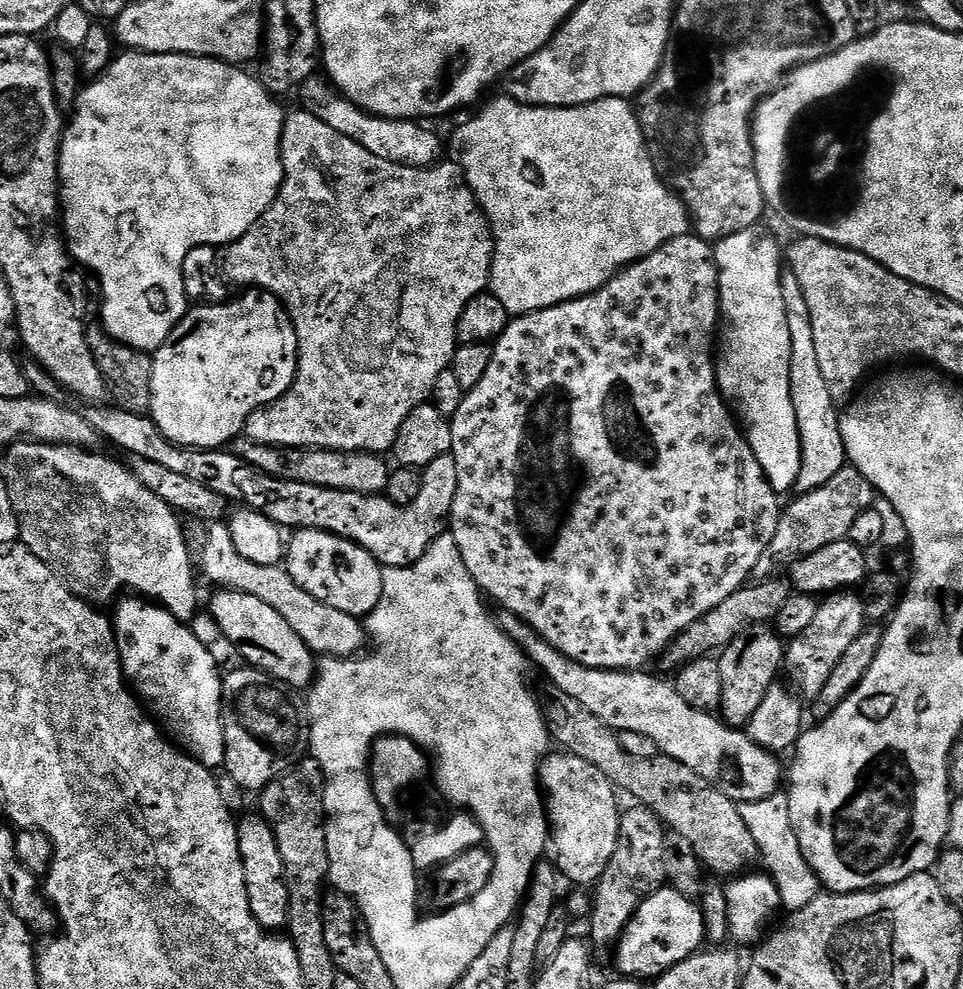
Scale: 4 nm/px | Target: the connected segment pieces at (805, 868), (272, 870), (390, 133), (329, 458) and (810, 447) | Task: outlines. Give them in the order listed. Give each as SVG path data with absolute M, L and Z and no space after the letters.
M777 794L764 798L762 802L742 804L740 813L742 822L748 820L746 827L750 829L750 834L756 832L754 842L760 840L760 843L757 844L758 850L764 848L760 853L760 860L768 856L768 859L762 864L767 875L776 883L778 894L781 896L781 909L785 913L791 914L810 906L810 902L814 902L814 898L822 895L822 885L820 879L816 877L816 872L810 866L810 862L806 862L806 854L802 854L802 846L798 846L798 840L792 840L794 826L788 828L790 806L787 795Z
M259 814L248 816L236 825L238 834L238 850L242 858L242 870L246 874L246 898L250 898L250 910L254 918L269 933L276 934L288 927L288 915L290 914L290 894L286 886L286 870L282 866L282 850L278 850L278 838L274 838L274 830L268 825L268 821Z
M323 75L311 76L309 80L300 85L298 95L302 103L303 111L314 114L314 118L322 118L326 126L338 130L338 134L346 134L346 138L366 146L370 154L382 158L385 162L394 162L411 168L430 168L434 164L441 163L440 156L446 152L446 144L440 141L436 132L423 128L423 123L414 120L391 120L375 116L372 112L365 112L354 102L345 98L335 84Z
M237 438L230 445L232 455L245 464L271 476L281 476L310 486L342 490L367 496L381 495L388 486L390 464L383 455L374 452L339 452L321 448L276 448L273 444L259 444L247 438Z
M791 270L781 275L780 281L790 330L790 398L798 418L802 454L795 491L803 494L826 486L826 482L830 482L830 478L834 478L834 474L846 466L846 457L840 429L841 413L838 411L838 401L830 394L826 378L822 378L822 369L818 366L818 350L814 346L814 329L810 323L810 306L806 302L806 294L802 294L802 285Z

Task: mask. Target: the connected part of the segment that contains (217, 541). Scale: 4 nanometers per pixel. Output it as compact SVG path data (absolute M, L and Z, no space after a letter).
M212 522L200 536L200 552L198 548L198 568L208 580L220 584L221 589L242 594L254 594L254 598L266 602L276 613L282 614L306 642L308 649L320 658L352 658L365 651L364 643L369 643L370 637L365 625L357 617L342 614L342 610L334 610L334 606L326 606L326 602L318 602L311 594L306 594L302 586L290 578L287 567L275 564L274 566L258 566L258 562L250 562L250 558L242 558L232 541L232 535L227 523Z

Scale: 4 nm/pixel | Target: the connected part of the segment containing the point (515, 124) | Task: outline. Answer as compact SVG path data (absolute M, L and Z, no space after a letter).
M611 96L598 102L590 102L573 108L535 108L533 104L519 104L517 100L503 98L492 100L476 116L472 124L472 132L460 132L450 140L450 148L457 152L460 169L464 171L464 180L476 195L480 208L488 215L492 226L492 235L496 238L496 253L492 259L492 279L490 291L496 295L498 302L506 306L513 317L525 316L538 310L546 310L550 306L558 306L562 302L577 300L579 296L588 296L597 292L602 285L616 277L621 268L633 264L635 260L654 254L676 236L686 236L690 232L688 207L680 201L679 196L664 183L661 169L648 150L648 140L640 125L637 109L632 108L627 99Z

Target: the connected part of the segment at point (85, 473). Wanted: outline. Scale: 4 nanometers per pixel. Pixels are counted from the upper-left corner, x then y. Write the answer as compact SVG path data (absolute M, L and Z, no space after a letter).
M18 440L15 444L7 445L5 452L8 453L4 456L2 478L6 482L10 502L16 511L16 519L20 521L19 539L22 541L23 547L38 554L38 558L42 558L42 562L46 562L59 574L60 579L71 590L73 596L77 596L80 600L85 600L87 604L93 606L105 606L104 604L108 603L111 605L117 597L124 594L119 594L119 592L133 588L136 591L133 593L151 598L155 603L167 608L169 612L173 612L179 620L191 621L198 611L198 605L196 605L196 576L198 580L198 572L194 567L193 549L192 552L188 549L188 540L184 537L183 526L180 525L181 517L176 509L169 506L162 498L158 498L158 494L154 494L154 490L148 490L142 481L134 475L127 463L119 464L114 457L103 456L100 450L75 448L69 444L41 444L39 440Z

